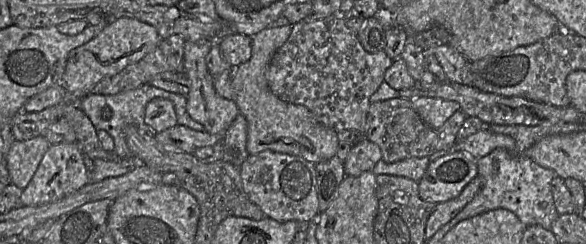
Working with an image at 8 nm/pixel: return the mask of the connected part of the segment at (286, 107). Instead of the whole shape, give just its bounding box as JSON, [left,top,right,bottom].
[232,25,338,164]

